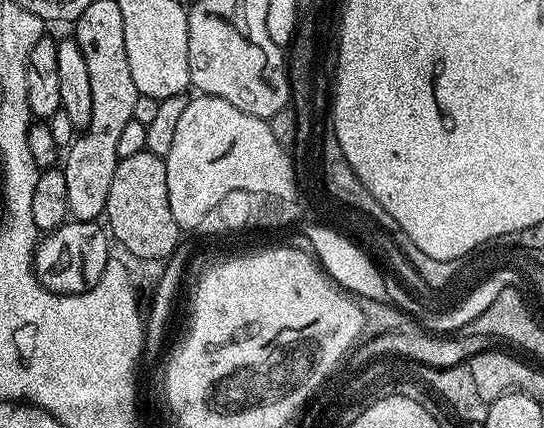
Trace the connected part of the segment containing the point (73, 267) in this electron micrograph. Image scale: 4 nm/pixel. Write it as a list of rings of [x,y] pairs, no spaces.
[[[75,220],[46,233],[36,243],[35,275],[50,292],[77,294],[97,286],[109,259],[107,253],[109,236],[104,229],[103,233],[99,226],[90,220]]]

